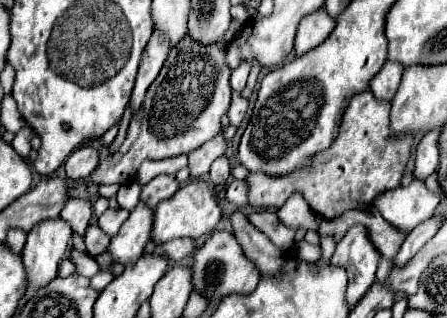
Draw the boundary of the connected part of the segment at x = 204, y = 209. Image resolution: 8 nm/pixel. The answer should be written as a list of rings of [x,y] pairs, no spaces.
[[[199,179],[199,181],[191,181],[191,183],[183,185],[171,199],[165,199],[155,207],[155,221],[153,221],[151,237],[159,239],[161,243],[167,243],[171,239],[179,239],[179,237],[199,239],[205,233],[213,233],[213,229],[217,227],[219,221],[221,221],[219,201],[217,201],[215,193],[209,189],[209,185]]]

